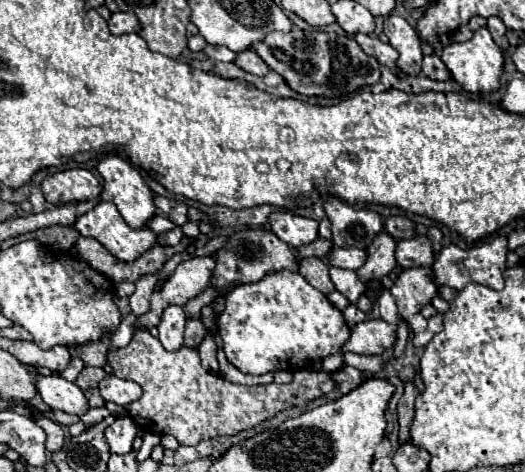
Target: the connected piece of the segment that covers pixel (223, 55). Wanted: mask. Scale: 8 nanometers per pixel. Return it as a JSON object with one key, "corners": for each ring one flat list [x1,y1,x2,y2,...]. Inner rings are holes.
{"corners":[[206,45,204,47,204,53,208,57,214,57,218,61,234,61,236,59,236,53,230,51,228,47,222,47,222,45]]}

